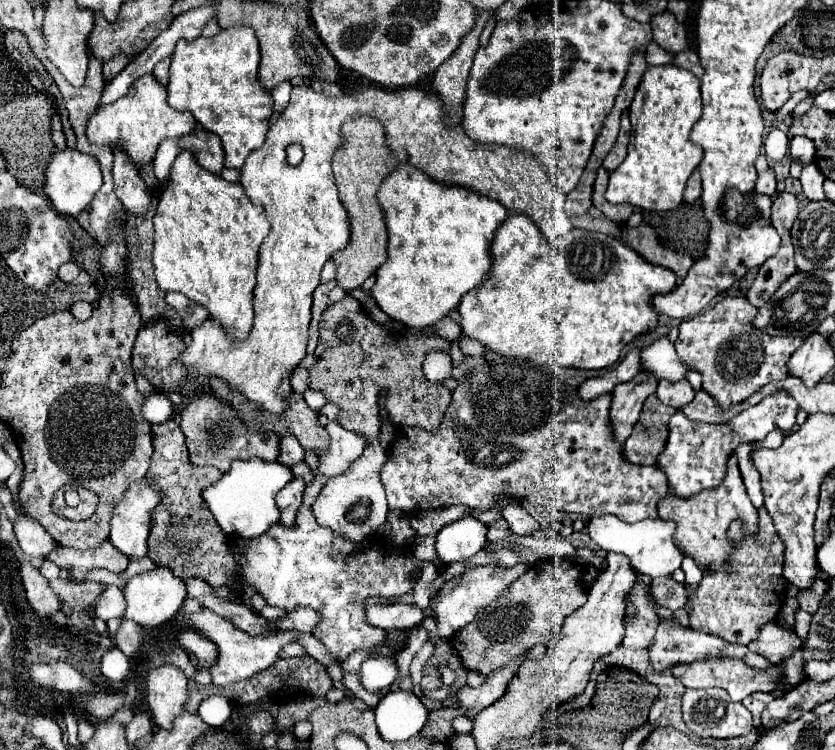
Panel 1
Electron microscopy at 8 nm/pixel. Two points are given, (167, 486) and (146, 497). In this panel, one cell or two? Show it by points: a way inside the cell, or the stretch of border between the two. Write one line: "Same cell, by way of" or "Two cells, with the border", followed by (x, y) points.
Two cells, with the border (144, 478), (154, 490), (157, 490), (157, 493), (160, 493), (160, 504), (158, 504), (155, 510), (152, 510), (150, 533), (147, 541), (147, 557)

